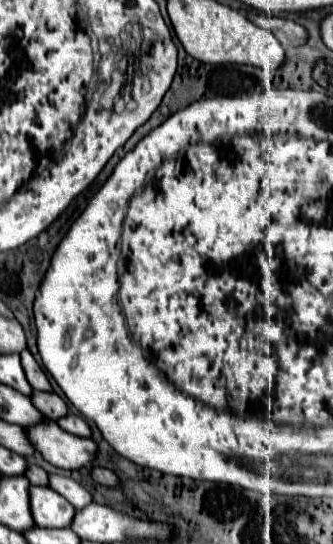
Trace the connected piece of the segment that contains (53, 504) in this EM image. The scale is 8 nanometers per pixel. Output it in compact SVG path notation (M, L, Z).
M30 485L30 509L34 523L38 527L70 527L74 517L74 507L50 487Z

